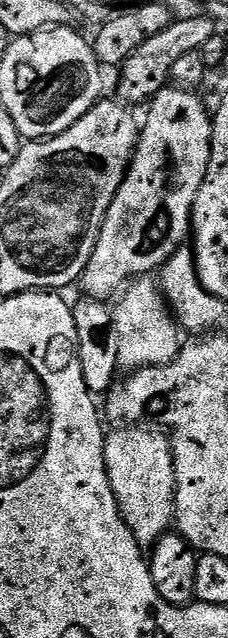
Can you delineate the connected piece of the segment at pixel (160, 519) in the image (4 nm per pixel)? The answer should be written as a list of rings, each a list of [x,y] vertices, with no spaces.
[[[122,426],[119,432],[111,431],[106,438],[106,473],[116,494],[122,521],[143,546],[153,545],[171,531],[174,524],[174,450],[165,431],[153,432],[150,426]]]

